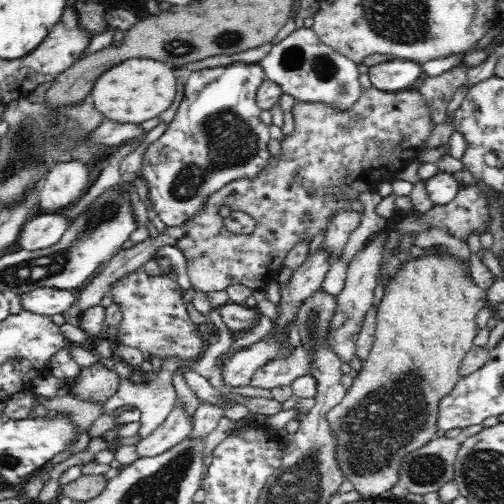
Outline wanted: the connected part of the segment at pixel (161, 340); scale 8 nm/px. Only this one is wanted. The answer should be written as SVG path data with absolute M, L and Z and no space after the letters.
M143 266L115 280L111 284L109 294L112 302L120 307L123 315L122 331L116 341L139 348L146 360L149 354L161 358L168 355L198 360L205 350L202 333L198 331L198 326L188 319L184 301L174 290L176 286L179 288L172 278L164 274L152 276Z

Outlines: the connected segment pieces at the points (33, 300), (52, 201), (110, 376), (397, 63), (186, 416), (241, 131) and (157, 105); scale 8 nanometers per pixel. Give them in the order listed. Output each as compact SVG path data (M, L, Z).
M42 286L32 291L19 295L20 306L24 312L31 312L38 316L54 316L54 314L66 315L73 310L76 296L70 290L58 290Z
M64 159L52 167L41 182L38 192L40 212L56 212L72 206L88 188L90 168L78 159Z
M100 362L89 366L81 366L80 372L68 380L62 388L61 396L73 396L76 400L103 405L118 390L122 384L122 375Z
M400 58L375 64L368 73L372 87L391 93L416 87L423 76L419 63Z
M177 401L164 422L146 438L138 441L136 444L138 457L156 456L166 452L188 436L193 428L192 415L184 407L184 403Z
M232 62L228 66L204 68L192 72L185 82L184 96L172 121L160 128L160 136L149 142L141 156L138 176L148 190L150 208L166 227L175 227L188 220L203 200L233 180L253 177L260 172L270 158L268 125L262 122L262 110L256 100L256 92L266 80L260 63Z
M133 58L123 60L106 69L92 86L94 108L108 120L120 124L140 124L154 119L160 112L170 107L176 94L175 70L157 60L149 58Z

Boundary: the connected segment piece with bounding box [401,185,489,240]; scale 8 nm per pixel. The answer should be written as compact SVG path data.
M468 185L467 189L458 190L452 202L430 208L424 213L420 225L413 220L412 213L404 213L401 228L405 233L409 230L416 233L437 224L446 226L456 238L466 240L471 232L480 234L485 228L484 222L489 222L486 195L478 187Z

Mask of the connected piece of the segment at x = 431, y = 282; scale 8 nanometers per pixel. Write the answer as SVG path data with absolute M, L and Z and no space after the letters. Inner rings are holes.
M432 246L426 249L426 254L404 261L397 271L389 278L389 281L384 289L382 299L379 303L375 336L369 351L367 361L362 364L361 370L357 377L353 380L353 385L346 392L342 402L337 404L328 412L328 421L332 431L336 433L338 439L338 463L345 478L350 479L354 485L354 489L360 496L362 501L381 497L381 494L390 491L390 489L399 483L398 470L400 470L400 462L408 453L421 448L427 442L436 438L436 419L438 416L437 404L438 401L448 394L454 385L458 382L459 368L464 360L465 354L474 346L472 340L476 336L479 329L477 327L476 316L482 308L485 308L487 303L487 294L484 288L481 288L472 277L470 272L470 261L458 259L454 254L446 251L438 251L437 246Z

